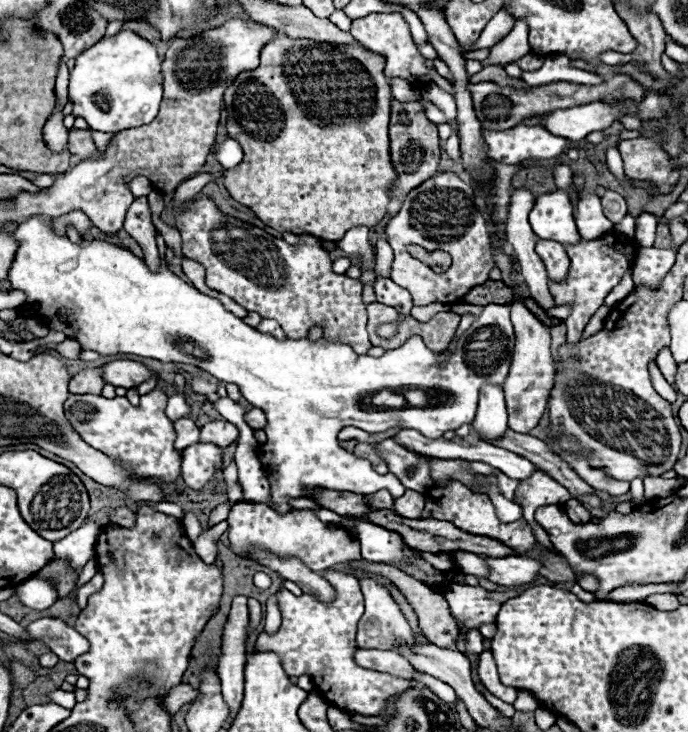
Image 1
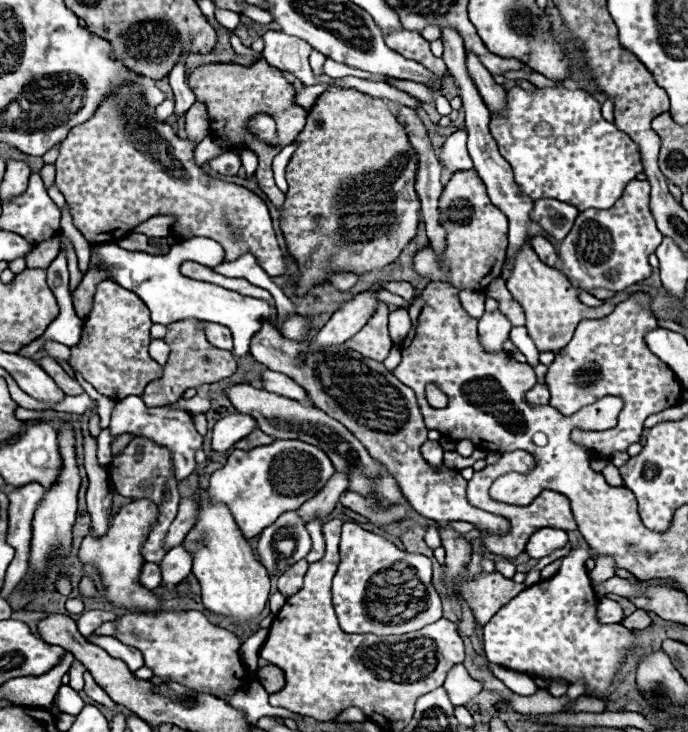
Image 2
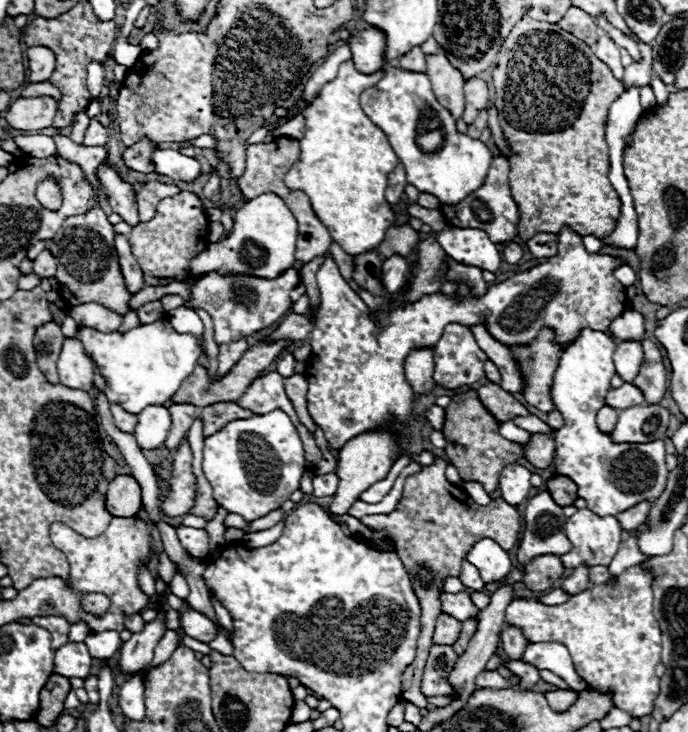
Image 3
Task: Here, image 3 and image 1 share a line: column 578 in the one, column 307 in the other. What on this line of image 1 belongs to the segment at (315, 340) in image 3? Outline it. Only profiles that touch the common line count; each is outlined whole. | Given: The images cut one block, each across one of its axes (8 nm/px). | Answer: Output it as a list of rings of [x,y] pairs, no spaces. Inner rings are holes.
[[[202,196],[174,214],[182,234],[182,254],[206,268],[206,284],[230,296],[234,302],[258,312],[262,318],[280,322],[288,338],[302,338],[308,328],[322,324],[326,338],[338,338],[358,354],[372,348],[366,332],[366,304],[362,302],[362,282],[332,272],[332,260],[320,240],[304,234],[304,244],[292,246],[268,232],[222,214],[212,198]]]

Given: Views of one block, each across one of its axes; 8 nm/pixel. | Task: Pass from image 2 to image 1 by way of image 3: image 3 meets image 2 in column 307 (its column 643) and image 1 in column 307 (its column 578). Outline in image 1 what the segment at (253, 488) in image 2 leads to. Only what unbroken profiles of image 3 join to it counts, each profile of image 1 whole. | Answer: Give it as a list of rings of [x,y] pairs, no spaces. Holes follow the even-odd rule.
[[[34,216],[18,226],[14,238],[20,240],[16,260],[8,274],[12,288],[26,292],[28,302],[38,304],[38,312],[46,316],[48,326],[64,332],[68,338],[76,338],[84,350],[94,350],[98,354],[136,354],[144,358],[156,358],[160,362],[182,362],[198,366],[210,372],[220,382],[238,384],[242,396],[252,404],[264,410],[268,416],[268,442],[258,446],[258,460],[262,464],[264,476],[270,482],[270,508],[278,514],[288,514],[294,508],[290,506],[290,498],[312,496],[316,488],[322,490],[358,490],[360,494],[374,494],[386,488],[394,498],[400,498],[406,488],[394,474],[380,476],[371,463],[363,458],[342,449],[337,439],[338,432],[346,426],[356,426],[366,432],[384,432],[394,428],[394,410],[378,408],[370,404],[370,396],[380,390],[432,390],[432,400],[426,406],[410,406],[396,410],[396,418],[400,426],[422,432],[429,438],[442,437],[448,430],[456,430],[460,424],[470,424],[476,416],[478,392],[484,382],[502,386],[508,374],[506,368],[506,306],[488,304],[484,312],[474,320],[474,324],[464,332],[464,336],[456,344],[456,352],[450,354],[448,362],[438,368],[438,354],[428,350],[424,342],[416,336],[406,340],[400,348],[388,350],[380,358],[360,356],[346,342],[340,340],[276,340],[270,334],[262,334],[256,328],[244,324],[232,312],[228,312],[218,300],[200,294],[196,288],[182,282],[176,274],[172,274],[166,264],[162,270],[152,274],[144,260],[138,260],[132,252],[118,248],[114,244],[102,240],[82,240],[82,246],[72,244],[66,236],[56,236],[50,230],[50,222],[44,222],[42,216]],[[474,332],[498,332],[502,336],[502,356],[498,356],[498,364],[494,368],[486,368],[486,372],[474,372],[470,368],[470,360],[466,360],[466,344],[474,340]]]

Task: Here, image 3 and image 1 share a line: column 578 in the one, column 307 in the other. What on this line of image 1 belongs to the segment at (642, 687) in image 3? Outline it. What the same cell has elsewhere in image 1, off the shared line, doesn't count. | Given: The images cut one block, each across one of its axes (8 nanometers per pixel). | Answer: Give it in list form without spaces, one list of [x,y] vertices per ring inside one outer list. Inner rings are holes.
[[[326,570],[322,574],[334,588],[332,604],[322,604],[312,594],[294,596],[286,588],[278,592],[278,602],[282,608],[282,626],[274,634],[260,634],[256,640],[258,650],[276,652],[284,660],[284,668],[290,676],[308,674],[314,682],[318,694],[332,706],[362,714],[378,716],[386,710],[386,704],[392,696],[398,696],[406,690],[406,680],[362,668],[354,662],[358,650],[356,644],[356,624],[364,614],[364,598],[354,574]]]

